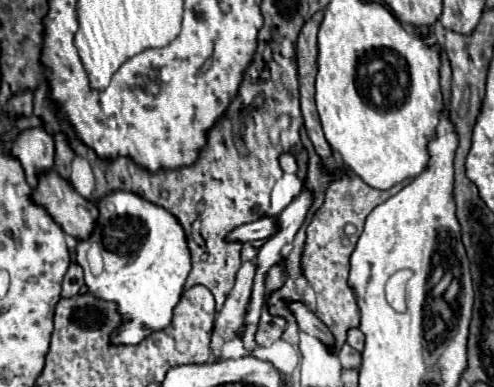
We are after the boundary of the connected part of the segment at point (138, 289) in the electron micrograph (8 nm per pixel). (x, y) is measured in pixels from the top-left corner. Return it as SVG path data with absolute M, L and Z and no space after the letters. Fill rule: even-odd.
M133 192L107 194L107 198L97 202L97 208L99 208L99 218L97 218L95 230L91 232L91 236L87 240L79 240L77 250L75 250L75 260L85 272L85 286L89 288L89 292L95 294L95 298L99 298L99 300L117 304L121 324L117 326L115 334L111 336L111 344L137 346L149 334L153 334L157 330L165 330L173 320L173 310L179 304L179 298L181 298L183 286L185 286L185 278L191 270L185 234L183 234L183 228L179 226L179 222L167 210L139 198ZM91 244L97 244L101 248L101 256L103 256L103 272L99 276L93 276L87 266L87 250Z

